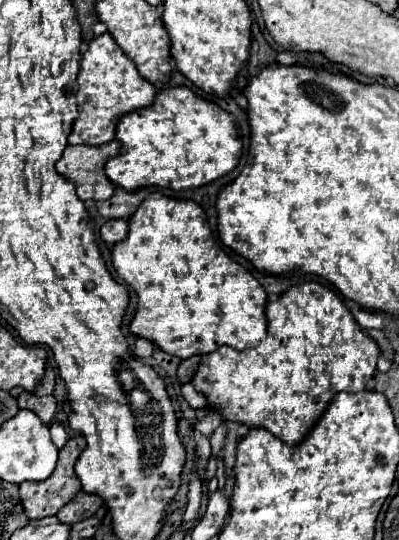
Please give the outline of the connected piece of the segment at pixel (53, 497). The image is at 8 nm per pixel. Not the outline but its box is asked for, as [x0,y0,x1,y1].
[20,435,84,519]

